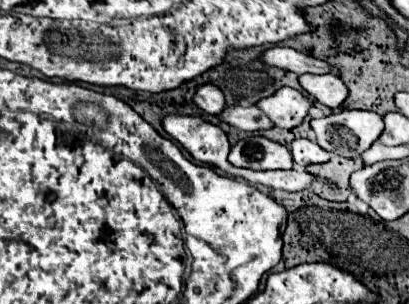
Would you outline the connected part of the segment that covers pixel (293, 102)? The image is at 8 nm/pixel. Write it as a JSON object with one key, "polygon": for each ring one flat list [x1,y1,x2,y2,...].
{"polygon":[[283,88,277,90,277,94,273,94,271,98,259,102,257,106,271,118,275,126,293,130,305,120,313,102,293,88]]}

